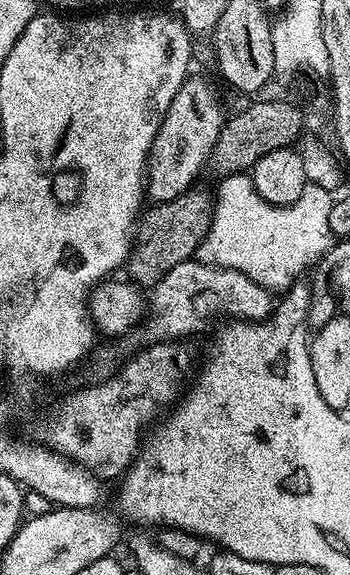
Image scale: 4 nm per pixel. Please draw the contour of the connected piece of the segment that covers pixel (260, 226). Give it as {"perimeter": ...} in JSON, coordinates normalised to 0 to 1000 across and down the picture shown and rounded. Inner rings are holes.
{"perimeter":[[[717,303],[643,304],[626,318],[629,329],[611,336],[606,383],[594,403],[560,435],[557,449],[569,456],[603,464],[643,464],[680,475],[703,475],[714,489],[749,496],[763,506],[811,510],[866,475],[869,464],[889,466],[934,440],[940,430],[951,428],[954,410],[937,390],[937,360],[911,360],[909,355],[891,353],[889,337],[871,336],[860,346],[823,360],[786,360],[780,353],[763,353],[726,329]]]}

